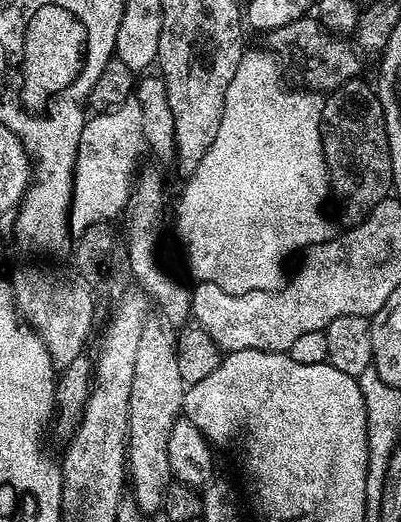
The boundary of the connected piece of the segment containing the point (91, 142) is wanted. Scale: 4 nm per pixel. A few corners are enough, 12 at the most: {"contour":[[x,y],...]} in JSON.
{"contour":[[134,96],[83,126],[68,227],[126,209],[143,150]]}

